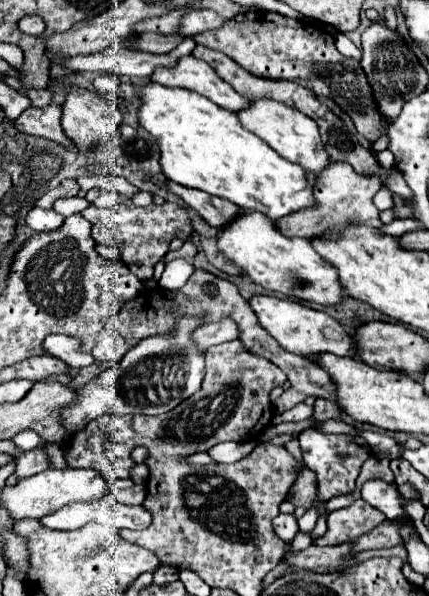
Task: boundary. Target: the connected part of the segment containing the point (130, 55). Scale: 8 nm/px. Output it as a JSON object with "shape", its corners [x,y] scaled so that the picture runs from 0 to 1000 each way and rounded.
{"shape":[[[431,64],[403,87],[361,94],[343,87],[319,87],[319,84],[296,84],[282,81],[277,74],[254,77],[249,84],[231,91],[207,91],[207,94],[175,94],[142,101],[126,97],[124,106],[154,112],[175,121],[254,121],[254,124],[287,124],[287,128],[347,128],[366,111],[403,111],[417,94],[445,91],[455,81],[450,64]]]}

